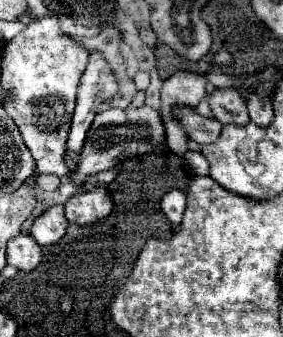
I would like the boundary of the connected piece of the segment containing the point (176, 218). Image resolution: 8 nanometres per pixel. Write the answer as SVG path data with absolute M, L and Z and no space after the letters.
M171 189L169 193L165 193L163 201L161 201L161 209L163 213L169 217L171 223L181 223L183 211L185 211L185 193L179 189Z

